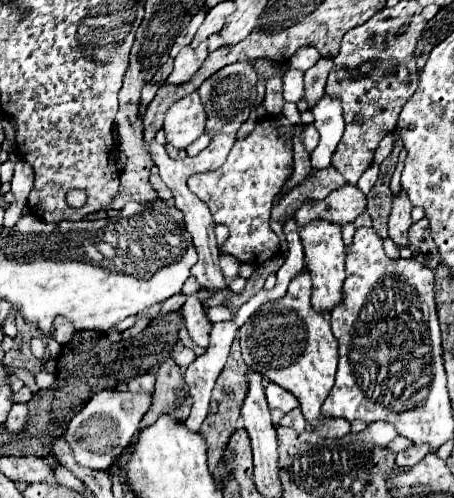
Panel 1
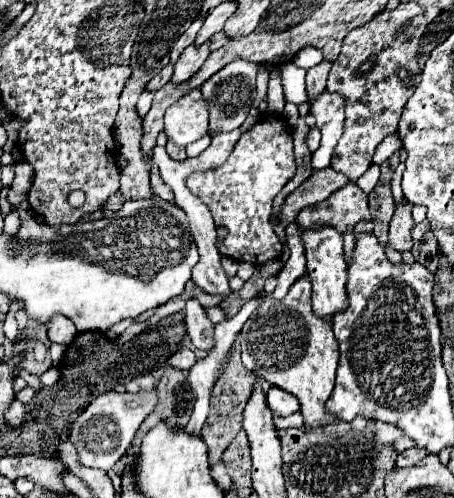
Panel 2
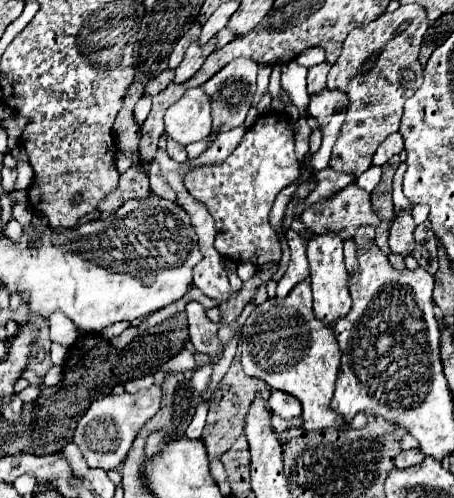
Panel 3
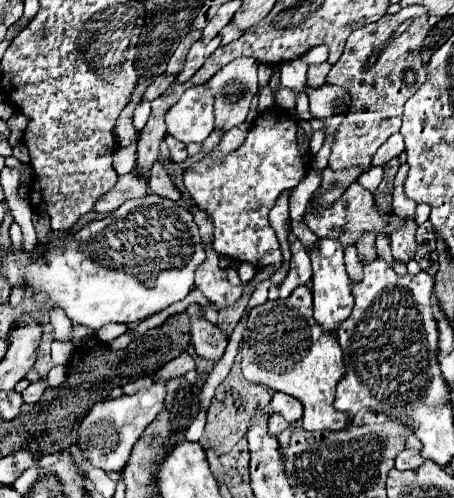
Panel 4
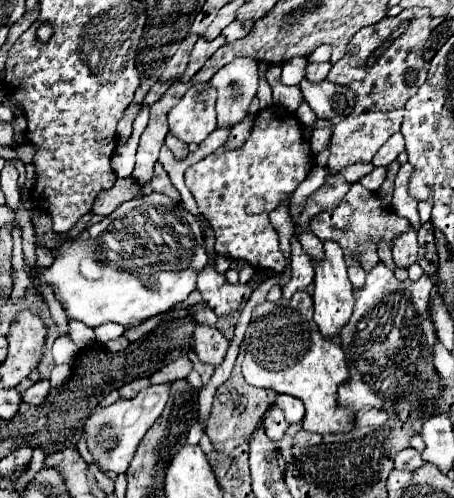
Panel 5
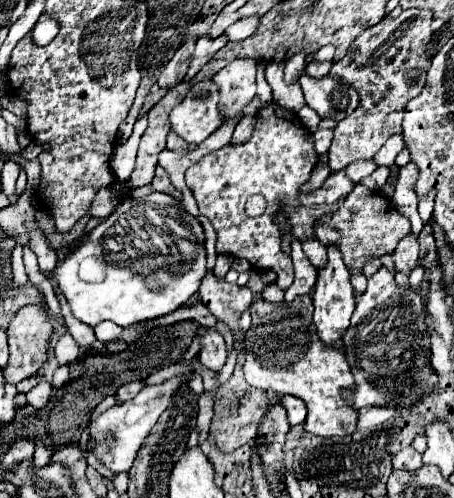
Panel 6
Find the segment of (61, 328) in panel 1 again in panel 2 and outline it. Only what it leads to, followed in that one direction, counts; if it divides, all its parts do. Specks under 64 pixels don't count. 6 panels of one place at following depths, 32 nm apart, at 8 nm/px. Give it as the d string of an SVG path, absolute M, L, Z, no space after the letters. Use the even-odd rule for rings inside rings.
M58 314L58 316L52 318L50 328L48 328L48 338L52 342L58 342L58 344L66 346L66 344L70 344L74 340L74 336L76 336L76 328L66 316Z

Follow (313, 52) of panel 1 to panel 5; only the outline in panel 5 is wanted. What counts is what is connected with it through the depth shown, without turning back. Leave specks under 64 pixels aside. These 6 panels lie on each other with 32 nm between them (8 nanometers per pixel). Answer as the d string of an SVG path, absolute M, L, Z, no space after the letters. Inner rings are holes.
M318 46L310 56L306 56L306 62L326 62L330 58L330 52L330 46Z

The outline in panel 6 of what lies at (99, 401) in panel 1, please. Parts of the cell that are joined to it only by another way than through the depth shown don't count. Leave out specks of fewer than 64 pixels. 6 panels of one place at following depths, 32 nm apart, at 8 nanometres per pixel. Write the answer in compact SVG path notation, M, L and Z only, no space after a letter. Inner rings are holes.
M182 376L182 378L174 378L174 380L168 380L158 386L146 386L140 390L140 394L136 398L122 402L122 404L114 404L106 412L92 418L88 424L90 444L92 444L92 454L100 460L100 464L116 474L128 472L146 434L152 430L152 426L158 422L160 414L166 410L172 392L180 386L180 382L188 382L188 380L190 380L190 376Z

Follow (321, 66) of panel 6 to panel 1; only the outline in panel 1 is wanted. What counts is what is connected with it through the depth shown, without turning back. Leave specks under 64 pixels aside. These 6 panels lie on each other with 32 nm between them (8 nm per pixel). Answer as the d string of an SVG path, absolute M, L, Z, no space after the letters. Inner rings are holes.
M326 56L304 72L304 100L308 104L308 110L316 106L316 100L320 100L320 96L324 96L324 86L330 68L332 68L332 58Z

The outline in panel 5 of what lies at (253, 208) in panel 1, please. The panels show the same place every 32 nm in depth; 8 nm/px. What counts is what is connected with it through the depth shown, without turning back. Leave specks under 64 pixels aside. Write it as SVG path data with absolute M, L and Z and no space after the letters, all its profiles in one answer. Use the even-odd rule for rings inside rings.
M276 104L260 110L254 120L254 128L250 138L240 146L238 150L222 152L222 154L210 154L204 160L192 164L186 170L186 186L190 188L194 200L198 202L200 212L208 218L216 244L214 250L220 256L228 256L232 260L246 260L254 268L272 268L274 272L282 272L288 268L288 260L282 256L278 248L278 234L272 228L268 220L268 212L278 206L280 200L286 200L292 194L292 188L296 188L306 176L312 166L314 154L310 152L308 142L302 136L302 126L294 112L280 108Z

